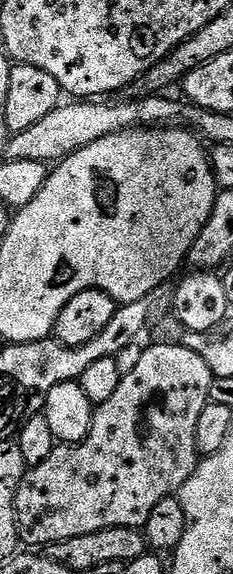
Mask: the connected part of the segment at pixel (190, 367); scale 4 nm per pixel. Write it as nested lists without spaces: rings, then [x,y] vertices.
[[[153,344],[149,349],[141,352],[139,362],[130,372],[122,375],[119,382],[119,390],[115,390],[112,398],[107,398],[94,411],[93,425],[89,431],[89,436],[82,444],[61,444],[54,447],[53,453],[41,464],[34,464],[25,473],[21,480],[21,485],[17,491],[17,522],[22,533],[29,535],[29,540],[33,544],[58,544],[67,538],[79,538],[83,534],[95,534],[108,528],[135,528],[144,529],[146,522],[151,518],[155,506],[159,502],[170,499],[174,494],[180,493],[185,487],[185,483],[193,477],[199,463],[199,453],[197,450],[197,432],[201,429],[199,422],[205,407],[211,402],[210,394],[214,382],[211,366],[205,361],[204,355],[193,348],[184,348],[181,344]]]

